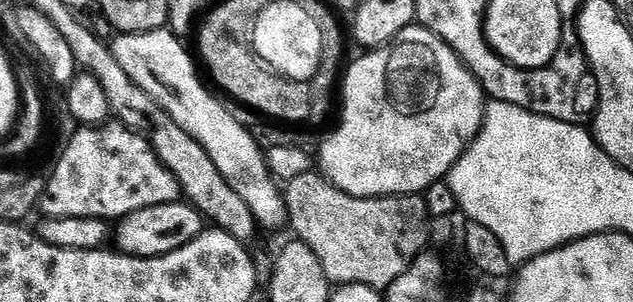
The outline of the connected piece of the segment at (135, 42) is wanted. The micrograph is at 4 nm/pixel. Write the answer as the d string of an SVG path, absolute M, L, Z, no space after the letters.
M170 30L129 32L116 35L114 38L116 39L115 44L112 43L110 49L117 58L121 70L125 70L125 74L129 74L132 82L141 90L145 90L145 94L149 94L149 98L156 100L169 114L169 118L173 118L173 122L177 122L177 126L181 126L181 130L188 132L206 150L209 158L213 158L213 166L217 166L217 170L221 170L221 178L225 178L225 182L229 182L229 186L233 186L233 190L237 190L237 194L241 194L245 206L249 206L249 210L253 210L256 225L260 229L279 228L282 224L284 227L288 223L287 202L280 185L276 183L271 171L267 169L264 149L262 147L259 149L258 142L207 93L206 86L199 81L200 69L197 67L196 61L193 56L193 61L191 61L190 54L183 49L184 41Z

